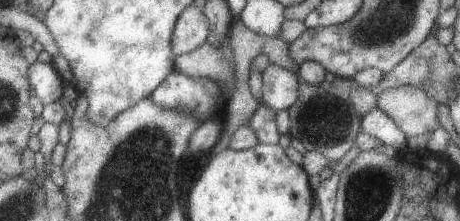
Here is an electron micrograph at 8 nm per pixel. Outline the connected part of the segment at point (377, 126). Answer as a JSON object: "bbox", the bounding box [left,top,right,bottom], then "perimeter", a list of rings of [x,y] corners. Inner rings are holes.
{"bbox":[360,108,406,153],"perimeter":[[[379,108],[372,109],[360,117],[360,131],[381,141],[391,152],[401,153],[406,147],[406,137],[401,130]]]}

